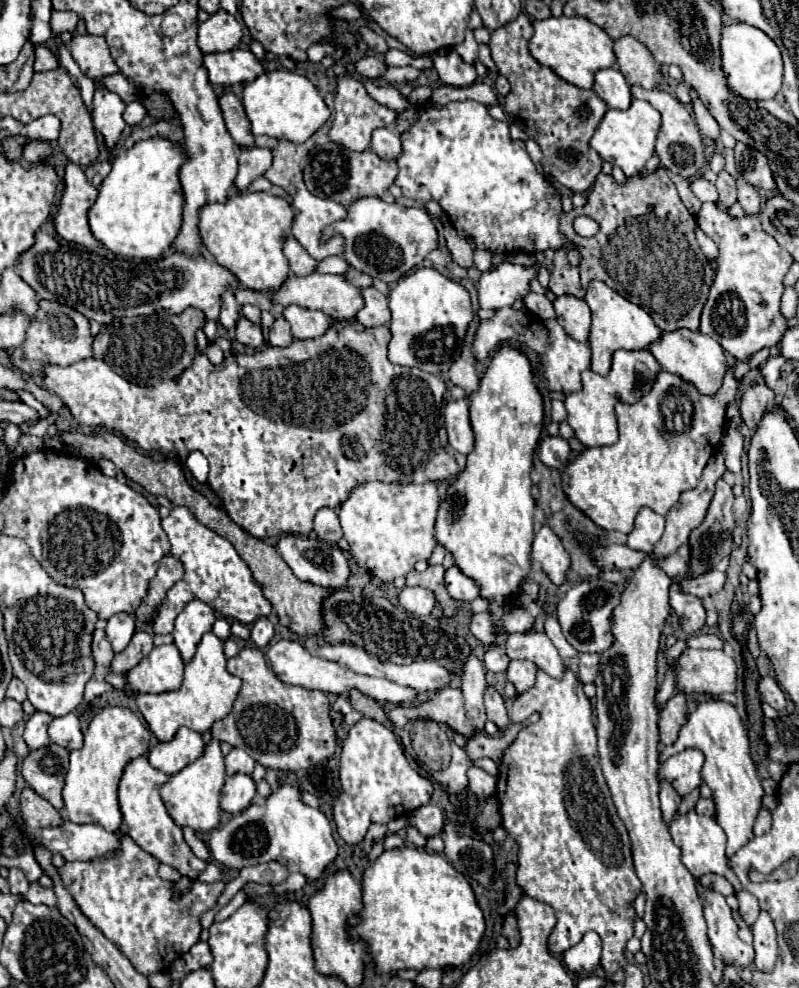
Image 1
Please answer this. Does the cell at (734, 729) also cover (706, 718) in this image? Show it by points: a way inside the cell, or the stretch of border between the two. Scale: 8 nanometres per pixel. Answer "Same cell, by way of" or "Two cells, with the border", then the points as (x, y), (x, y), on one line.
Same cell, by way of (728, 720)

